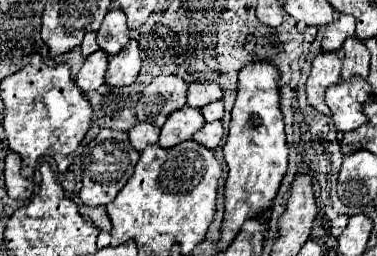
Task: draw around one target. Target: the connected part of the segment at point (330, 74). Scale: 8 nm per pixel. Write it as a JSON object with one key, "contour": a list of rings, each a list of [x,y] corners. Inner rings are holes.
{"contour":[[[338,49],[334,53],[324,51],[324,53],[316,55],[316,59],[312,61],[312,71],[306,81],[308,103],[328,117],[332,113],[330,113],[328,105],[324,103],[324,93],[332,83],[336,83],[340,79],[340,69],[342,69],[342,49]]]}

